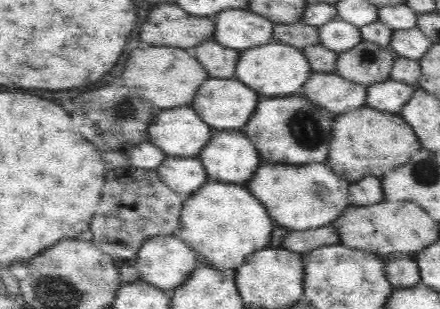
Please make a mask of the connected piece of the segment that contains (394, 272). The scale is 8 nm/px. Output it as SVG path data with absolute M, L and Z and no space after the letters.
M393 255L385 258L385 276L393 288L404 289L421 284L419 266L412 255Z

